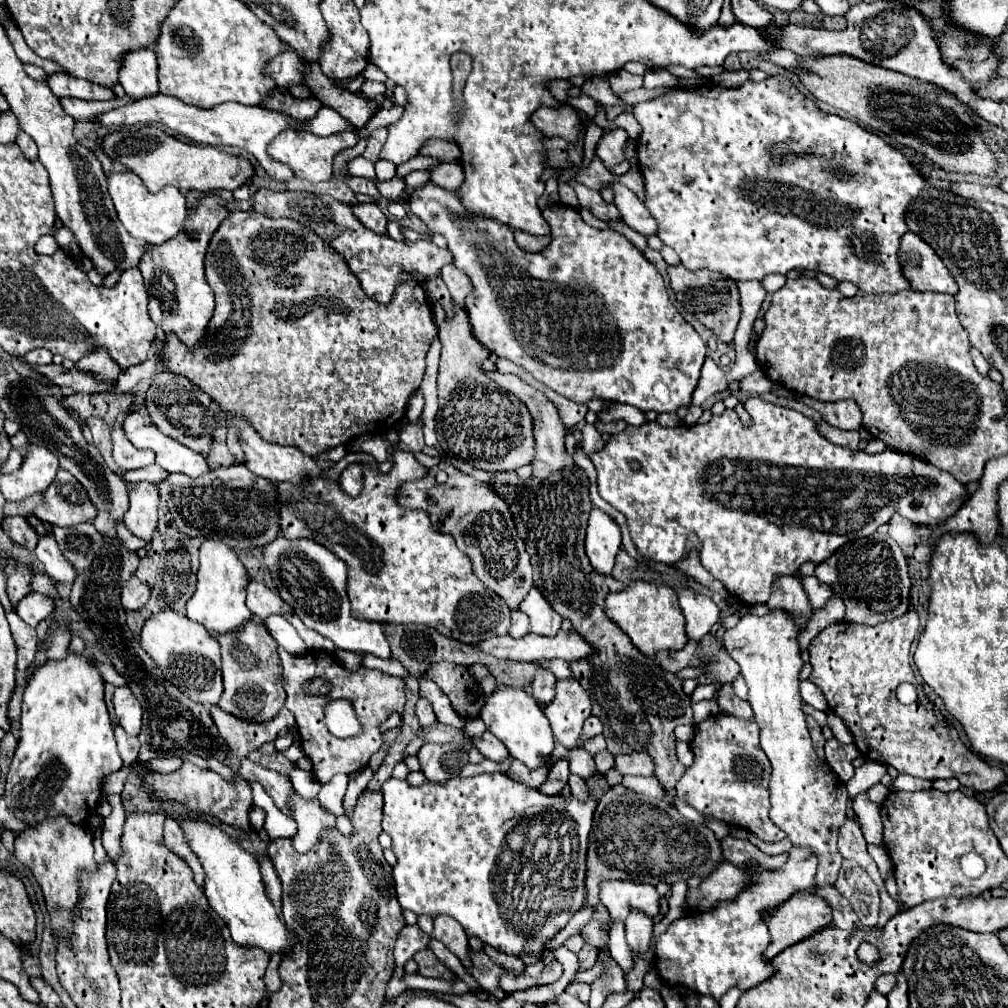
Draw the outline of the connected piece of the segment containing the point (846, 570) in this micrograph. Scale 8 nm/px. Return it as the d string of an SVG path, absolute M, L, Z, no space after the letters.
M859 538L843 544L829 560L817 564L815 568L817 580L829 584L843 596L847 614L845 622L849 624L865 624L877 626L883 622L891 622L907 612L911 578L907 570L907 560L893 538Z

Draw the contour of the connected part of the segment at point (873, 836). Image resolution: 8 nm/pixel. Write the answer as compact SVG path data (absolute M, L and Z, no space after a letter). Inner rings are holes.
M861 792L853 800L853 810L861 822L863 836L867 844L883 846L883 836L881 836L881 816L879 816L879 806L869 800L867 792Z

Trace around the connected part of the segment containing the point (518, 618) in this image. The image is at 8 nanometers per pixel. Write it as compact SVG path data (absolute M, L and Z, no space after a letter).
M515 608L515 610L511 610L511 630L509 630L509 634L513 636L513 638L521 638L523 634L527 634L529 632L529 616L525 616L525 612L521 612L519 608Z

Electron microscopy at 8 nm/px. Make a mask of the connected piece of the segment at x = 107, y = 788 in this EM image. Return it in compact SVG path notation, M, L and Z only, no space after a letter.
M139 759L135 760L128 768L123 768L107 776L107 778L103 780L102 794L104 796L109 796L109 794L120 795L123 791L125 781L130 774L131 769L138 763L140 763Z

